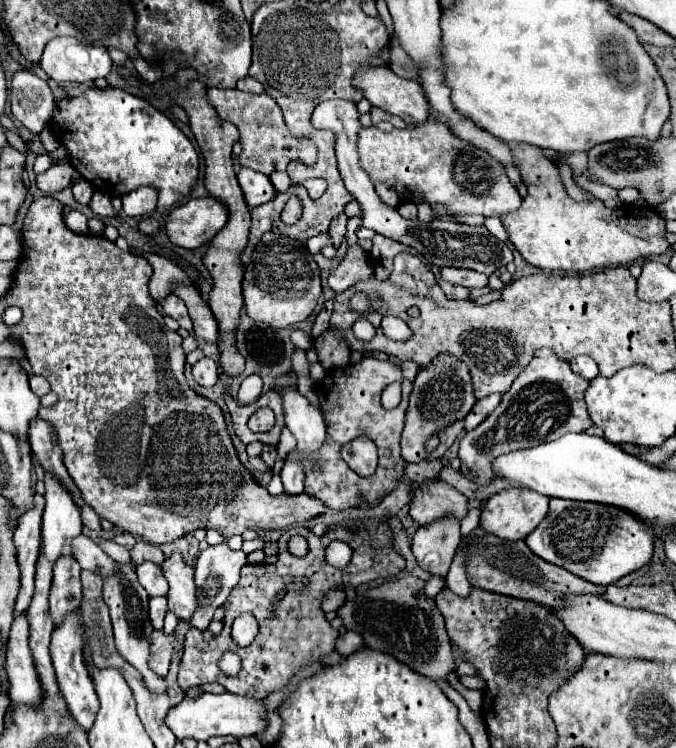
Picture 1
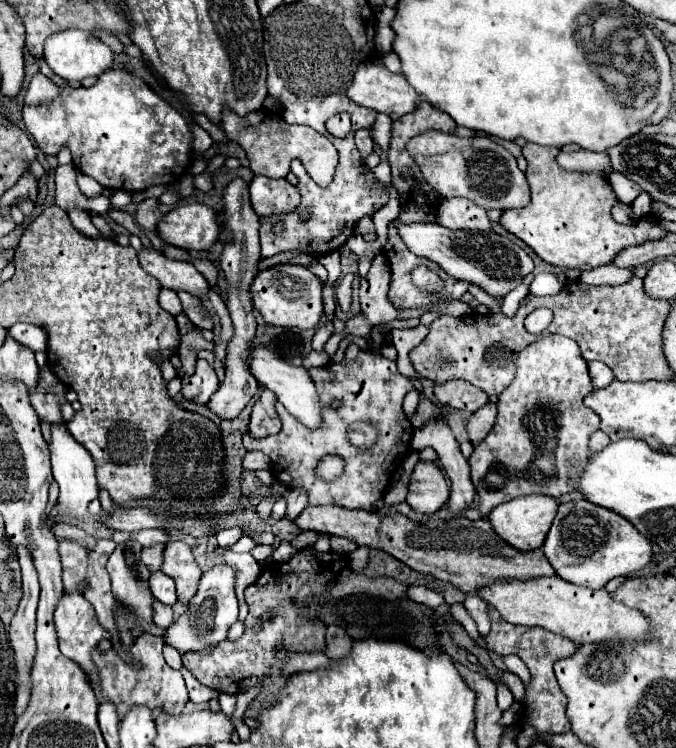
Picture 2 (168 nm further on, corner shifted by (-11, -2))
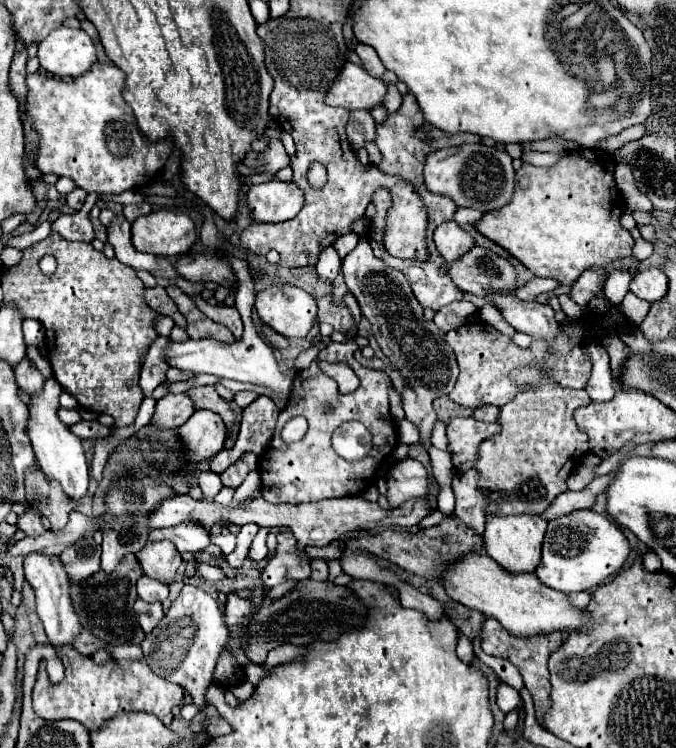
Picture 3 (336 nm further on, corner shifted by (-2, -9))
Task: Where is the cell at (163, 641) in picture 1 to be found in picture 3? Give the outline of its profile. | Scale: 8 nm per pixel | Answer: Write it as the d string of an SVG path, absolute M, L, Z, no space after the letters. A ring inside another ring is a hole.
M63 647L63 651L57 651L57 655L65 665L63 681L52 685L46 672L46 663L41 663L32 693L33 709L45 721L77 719L89 731L99 731L109 719L123 711L147 711L155 713L165 725L169 725L173 721L173 709L181 705L183 689L155 675L145 659L95 665L89 657L81 655L73 647Z

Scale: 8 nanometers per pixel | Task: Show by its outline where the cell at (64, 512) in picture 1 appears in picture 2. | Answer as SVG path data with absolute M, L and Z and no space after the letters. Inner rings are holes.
M60 424L60 428L52 428L50 456L52 456L52 474L54 474L54 480L60 486L60 498L58 498L58 502L68 510L66 514L60 514L58 520L64 520L64 522L84 520L86 514L88 514L86 506L98 496L96 464L94 464L90 452L82 444L78 444L74 440L74 436L68 432L66 424Z

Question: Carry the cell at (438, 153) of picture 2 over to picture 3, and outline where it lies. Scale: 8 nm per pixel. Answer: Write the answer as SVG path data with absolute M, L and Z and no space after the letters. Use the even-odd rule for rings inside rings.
M459 145L439 149L427 155L423 163L425 187L435 193L449 197L457 207L479 209L481 213L489 213L505 207L515 191L515 171L511 165L511 157L505 151L497 151L487 145Z

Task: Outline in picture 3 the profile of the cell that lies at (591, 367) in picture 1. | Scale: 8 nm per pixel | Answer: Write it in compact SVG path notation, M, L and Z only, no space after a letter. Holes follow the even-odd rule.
M595 343L595 347L591 347L591 363L593 371L585 391L593 401L609 401L615 393L615 385L609 369L609 355L601 343Z

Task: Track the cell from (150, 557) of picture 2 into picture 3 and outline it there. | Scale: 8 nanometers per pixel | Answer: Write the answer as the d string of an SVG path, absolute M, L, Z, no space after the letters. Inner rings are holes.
M127 555L127 559L123 559L123 563L119 565L119 571L111 575L103 575L103 571L97 571L93 579L87 579L87 583L79 583L79 587L71 583L75 611L83 627L91 631L95 637L111 645L141 645L141 641L145 639L145 633L139 627L133 611L133 603L137 599L135 583L141 575L143 575L143 569L139 559L135 555Z

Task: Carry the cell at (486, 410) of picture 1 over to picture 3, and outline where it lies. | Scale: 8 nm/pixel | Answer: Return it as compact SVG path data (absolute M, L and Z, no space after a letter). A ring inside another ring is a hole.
M455 417L447 425L449 453L453 455L457 473L463 473L473 465L479 443L495 433L499 433L499 423L485 423L469 417Z

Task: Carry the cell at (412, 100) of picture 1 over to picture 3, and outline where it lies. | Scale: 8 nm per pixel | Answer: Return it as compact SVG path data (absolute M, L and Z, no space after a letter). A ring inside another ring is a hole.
M345 63L335 87L327 93L327 105L343 107L347 111L371 109L383 105L387 87L381 79L365 73L363 67L355 63Z

